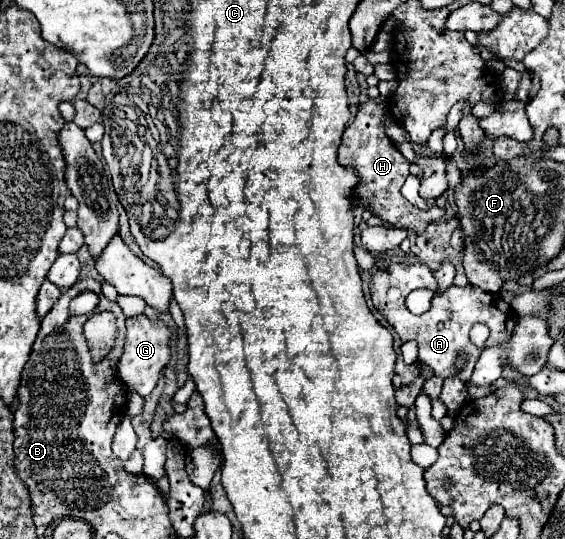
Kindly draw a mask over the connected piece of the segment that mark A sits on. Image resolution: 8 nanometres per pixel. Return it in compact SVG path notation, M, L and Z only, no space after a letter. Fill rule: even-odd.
M392 263L372 275L370 291L372 291L372 303L382 313L382 317L396 329L402 343L404 341L416 341L418 343L418 359L424 361L434 375L448 379L452 375L458 375L462 381L470 379L470 373L480 357L480 349L470 343L468 331L474 323L486 323L490 327L488 347L496 347L500 343L508 343L514 329L514 309L500 299L500 295L488 295L486 291L480 291L478 287L450 287L442 295L432 297L432 305L426 313L414 315L406 309L404 299L410 291L416 287L436 291L436 279L432 271L422 263ZM464 357L464 367L458 369L456 361Z

